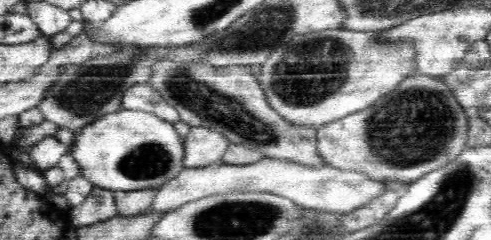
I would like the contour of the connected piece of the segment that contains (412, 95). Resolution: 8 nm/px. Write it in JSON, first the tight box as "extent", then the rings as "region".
{"extent":[316,73,469,183],"region":[[[417,73],[407,77],[381,99],[361,111],[320,126],[316,133],[316,151],[320,159],[341,171],[356,171],[375,181],[410,183],[449,165],[466,148],[469,113],[456,103],[443,80]]]}

